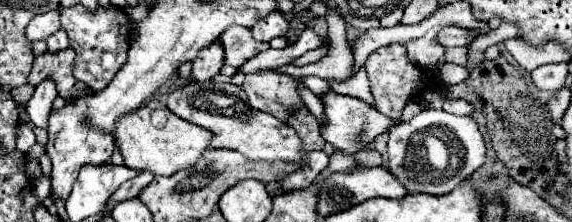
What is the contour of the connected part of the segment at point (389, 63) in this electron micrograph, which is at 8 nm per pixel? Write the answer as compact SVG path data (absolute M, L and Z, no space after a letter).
M387 45L387 47L379 47L377 51L373 51L365 63L365 71L369 77L369 85L371 85L371 95L375 99L373 103L375 109L391 117L395 123L403 121L401 113L405 105L413 99L419 99L431 87L429 75L407 59L407 49L403 45Z

